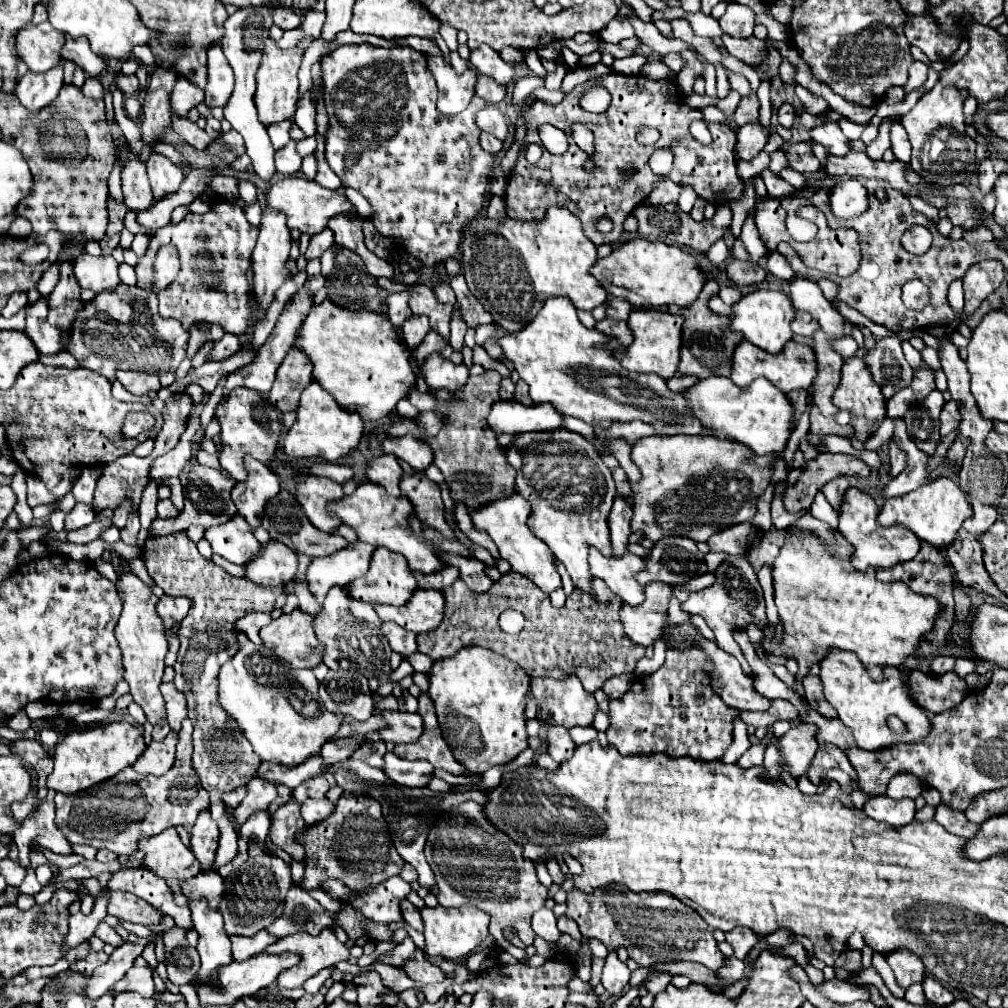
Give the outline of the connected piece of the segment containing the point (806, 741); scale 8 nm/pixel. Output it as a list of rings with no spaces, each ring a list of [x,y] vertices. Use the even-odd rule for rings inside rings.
[[[795,723],[783,737],[779,737],[779,755],[783,759],[781,767],[793,777],[803,777],[817,751],[815,725]]]

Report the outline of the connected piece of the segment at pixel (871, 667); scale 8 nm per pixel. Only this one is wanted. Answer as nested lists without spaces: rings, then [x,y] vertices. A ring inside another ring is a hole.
[[[789,527],[787,533],[789,537],[773,563],[773,597],[783,623],[783,635],[781,641],[775,639],[775,635],[771,639],[763,637],[761,647],[767,653],[797,659],[801,671],[819,663],[829,647],[855,653],[873,679],[881,679],[881,669],[885,665],[901,667],[903,661],[915,653],[919,637],[933,627],[941,609],[939,601],[913,593],[903,583],[879,583],[875,579],[875,569],[867,569],[865,573],[853,571],[845,577],[829,577],[829,569],[823,569],[823,559],[817,557],[817,537],[797,527]]]

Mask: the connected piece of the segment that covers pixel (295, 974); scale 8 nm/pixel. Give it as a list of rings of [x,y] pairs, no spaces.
[[[323,929],[319,935],[309,933],[295,933],[291,937],[277,939],[267,949],[269,951],[287,951],[287,953],[299,953],[301,961],[297,967],[285,969],[277,977],[279,987],[297,989],[303,987],[303,983],[313,977],[317,971],[325,967],[333,967],[339,961],[349,959],[349,949],[343,945],[331,929]]]

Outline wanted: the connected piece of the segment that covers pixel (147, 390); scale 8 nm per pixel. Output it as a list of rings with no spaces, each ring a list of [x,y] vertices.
[[[119,371],[117,379],[133,395],[153,395],[161,387],[157,375],[143,373],[143,371]]]

